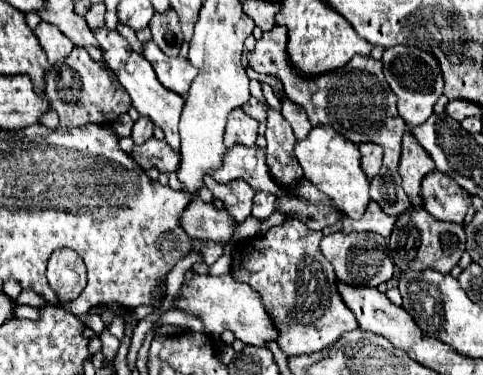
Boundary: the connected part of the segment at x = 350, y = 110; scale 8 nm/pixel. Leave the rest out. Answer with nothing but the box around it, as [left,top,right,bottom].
[248,25,406,171]

